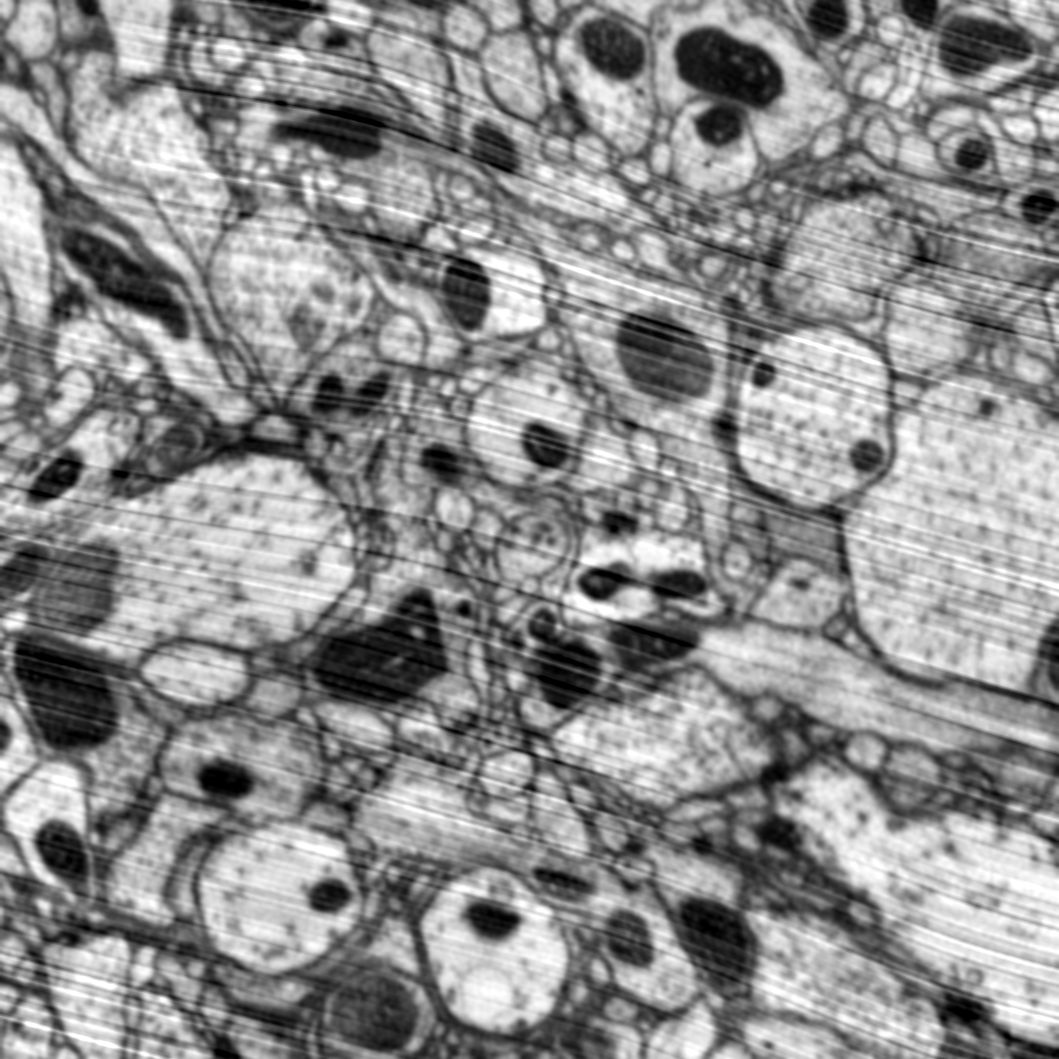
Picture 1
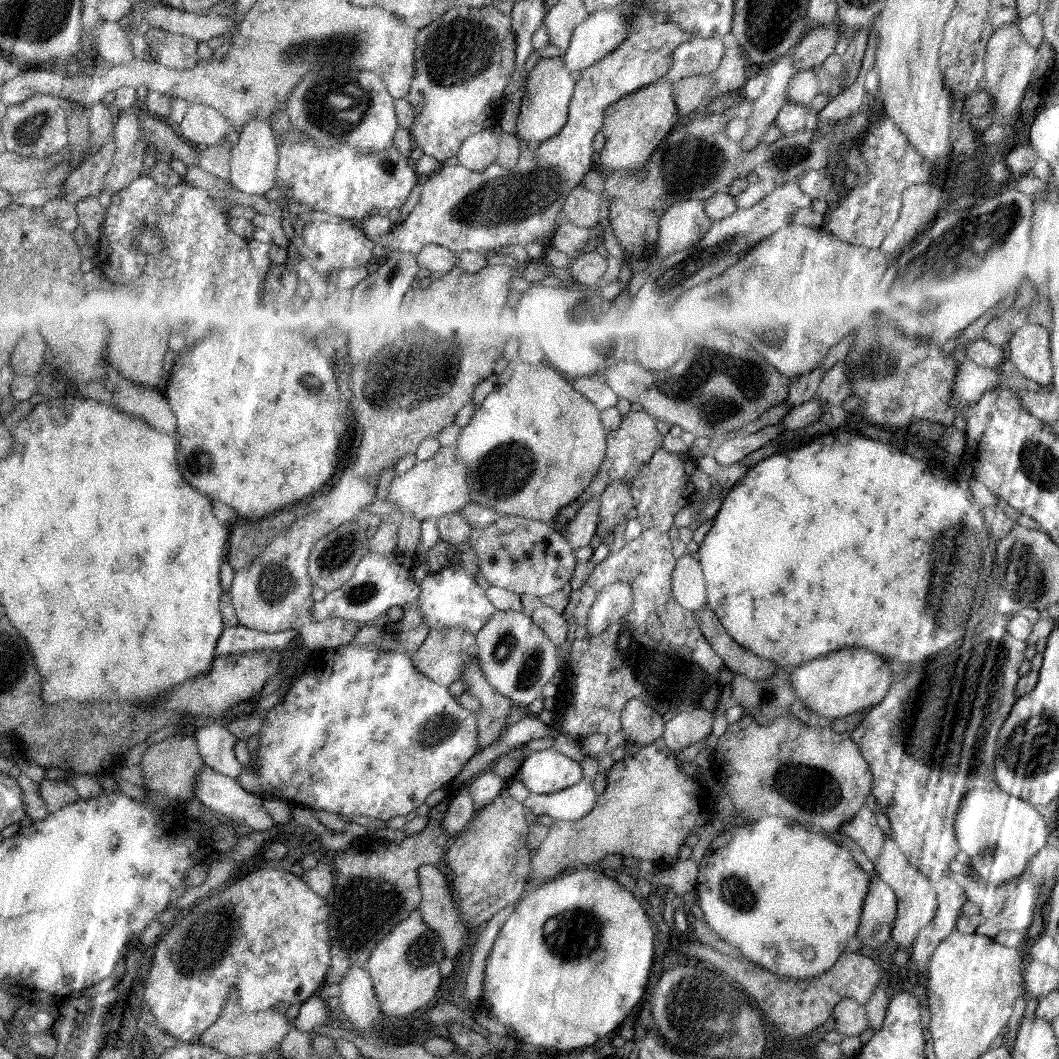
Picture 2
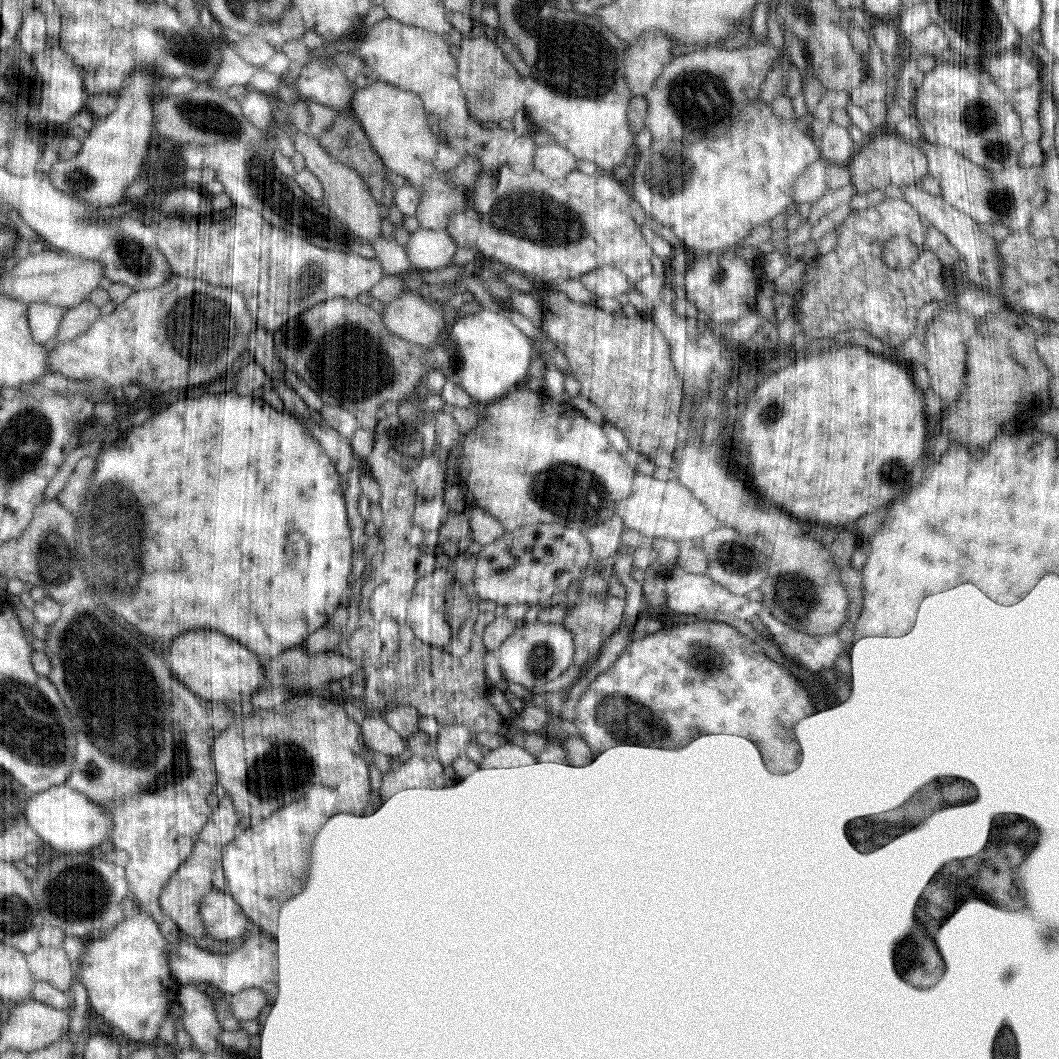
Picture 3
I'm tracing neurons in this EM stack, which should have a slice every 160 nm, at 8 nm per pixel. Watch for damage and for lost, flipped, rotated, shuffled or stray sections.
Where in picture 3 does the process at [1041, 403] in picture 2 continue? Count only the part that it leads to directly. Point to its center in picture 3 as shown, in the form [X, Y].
[184, 334]

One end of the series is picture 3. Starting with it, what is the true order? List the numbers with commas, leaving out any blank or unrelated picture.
3, 2, 1

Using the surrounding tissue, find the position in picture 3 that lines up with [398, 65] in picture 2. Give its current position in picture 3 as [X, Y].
[638, 70]

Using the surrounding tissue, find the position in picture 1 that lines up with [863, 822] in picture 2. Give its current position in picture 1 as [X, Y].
[183, 811]

